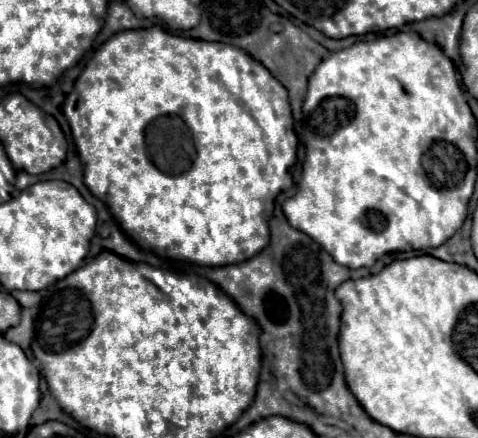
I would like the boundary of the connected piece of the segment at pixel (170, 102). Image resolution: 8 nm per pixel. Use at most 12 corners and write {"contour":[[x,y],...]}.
{"contour":[[120,31],[66,96],[84,183],[210,267],[268,245],[288,91]]}

